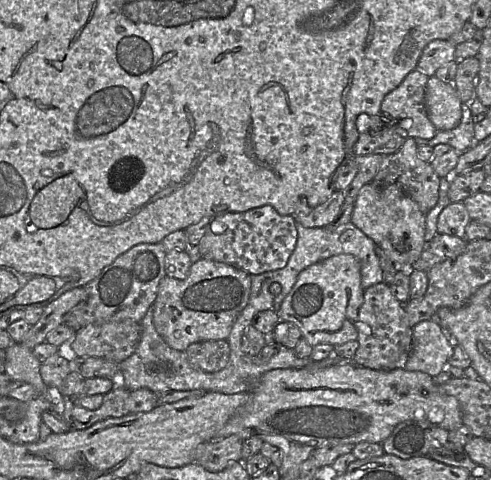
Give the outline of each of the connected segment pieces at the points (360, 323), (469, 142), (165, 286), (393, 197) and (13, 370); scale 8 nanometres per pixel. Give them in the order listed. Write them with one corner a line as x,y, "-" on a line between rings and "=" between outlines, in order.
381,282
364,290
355,328
359,344
352,358
355,365
373,370
404,369
412,347
412,328
403,304
393,296
387,284
=
462,102
462,119
459,126
451,130
438,131
430,139
414,138
416,143
429,142
429,146
435,147
439,144
452,146
458,152
462,153
470,149
474,144
474,123
472,120
471,110
468,104
=
200,258
191,264
189,274
183,280
165,276
160,281
153,303
154,327
171,348
181,352
195,342
226,340
235,319
248,303
250,286
247,272
=
373,182
365,184
356,197
350,222
385,252
387,257
397,266
397,271
401,270
408,276
413,270
411,269
413,263
419,259
426,248
424,240
425,214
420,210
418,204
396,184
=
12,343
6,350
4,373
12,381
31,384
41,398
48,395
48,387
40,375
41,363
33,351
21,343

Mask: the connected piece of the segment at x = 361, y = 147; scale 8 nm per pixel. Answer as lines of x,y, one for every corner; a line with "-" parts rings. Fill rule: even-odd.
382,115
371,116
370,120
373,121
369,121
369,129
359,133
352,151
354,156
389,155
397,152
407,138
406,131

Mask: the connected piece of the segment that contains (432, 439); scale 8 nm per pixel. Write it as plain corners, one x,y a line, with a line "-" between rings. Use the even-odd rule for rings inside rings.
407,420
399,423
391,435
381,445
384,454
391,454
402,459
428,457
428,455
448,442
449,431
435,426
428,421

